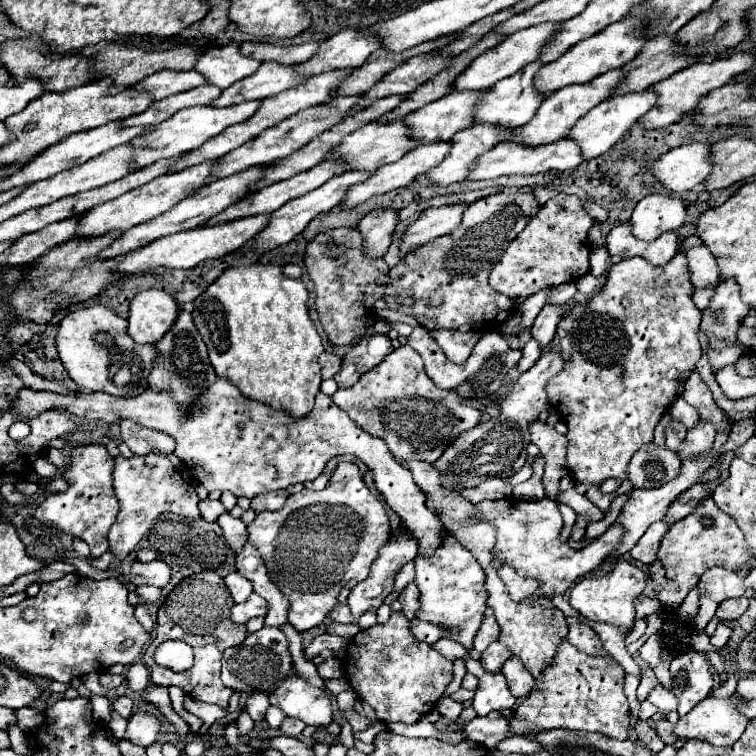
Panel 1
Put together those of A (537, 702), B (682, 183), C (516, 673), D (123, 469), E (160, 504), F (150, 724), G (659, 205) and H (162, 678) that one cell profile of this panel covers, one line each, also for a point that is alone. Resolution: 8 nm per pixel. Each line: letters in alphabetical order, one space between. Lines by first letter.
A
B
C
D E
F
G
H

